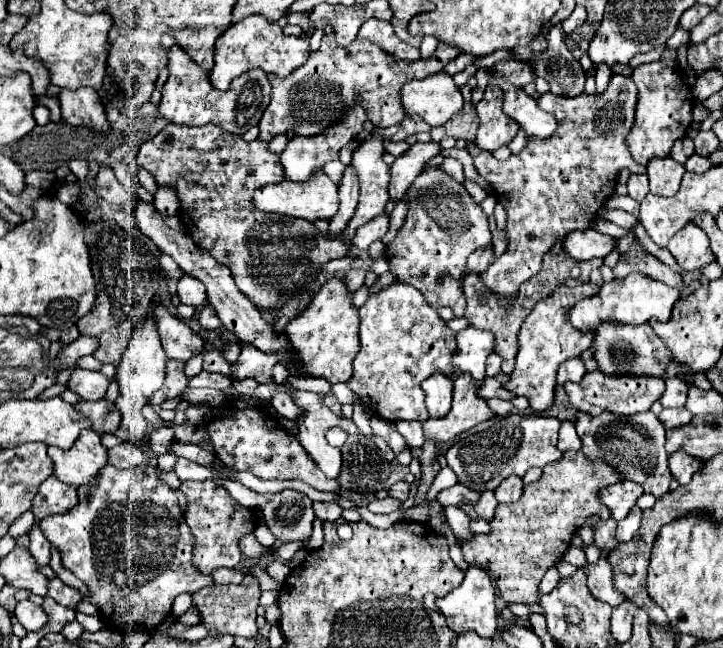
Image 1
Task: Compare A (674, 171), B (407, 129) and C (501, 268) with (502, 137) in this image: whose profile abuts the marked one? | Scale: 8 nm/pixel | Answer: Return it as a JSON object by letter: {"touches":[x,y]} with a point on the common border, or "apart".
{"A":"apart","B":"apart","C":{"touches":[481,149]}}

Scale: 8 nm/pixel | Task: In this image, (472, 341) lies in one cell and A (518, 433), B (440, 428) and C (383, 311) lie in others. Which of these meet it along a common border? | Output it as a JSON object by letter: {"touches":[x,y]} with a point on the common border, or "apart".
{"A":"apart","B":{"touches":[469,375]},"C":{"touches":[454,355]}}

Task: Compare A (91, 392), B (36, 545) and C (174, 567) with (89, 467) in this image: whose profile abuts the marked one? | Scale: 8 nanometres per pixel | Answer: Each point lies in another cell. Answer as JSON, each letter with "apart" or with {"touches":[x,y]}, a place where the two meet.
{"A":"apart","B":"apart","C":{"touches":[95,478]}}

